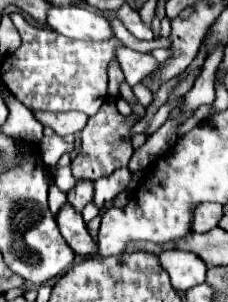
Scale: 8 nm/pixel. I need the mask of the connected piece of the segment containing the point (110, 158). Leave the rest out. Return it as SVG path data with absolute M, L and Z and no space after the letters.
M105 101L100 107L100 112L92 116L82 130L82 152L72 160L72 176L76 180L98 180L102 176L112 174L118 168L128 166L132 158L132 144L130 144L130 128L140 122L142 118L138 114L122 116L116 108L114 101Z

